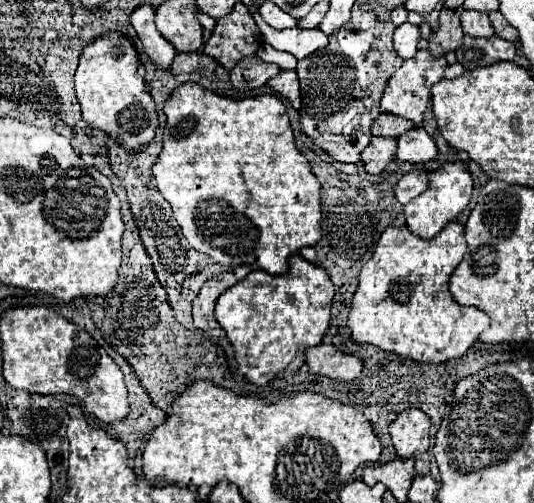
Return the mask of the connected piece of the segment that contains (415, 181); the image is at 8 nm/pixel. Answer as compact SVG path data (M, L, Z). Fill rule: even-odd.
M415 169L415 171L403 175L397 181L397 185L393 187L397 201L401 201L401 205L407 205L411 199L419 197L427 189L427 183L429 183L429 179L423 169Z

